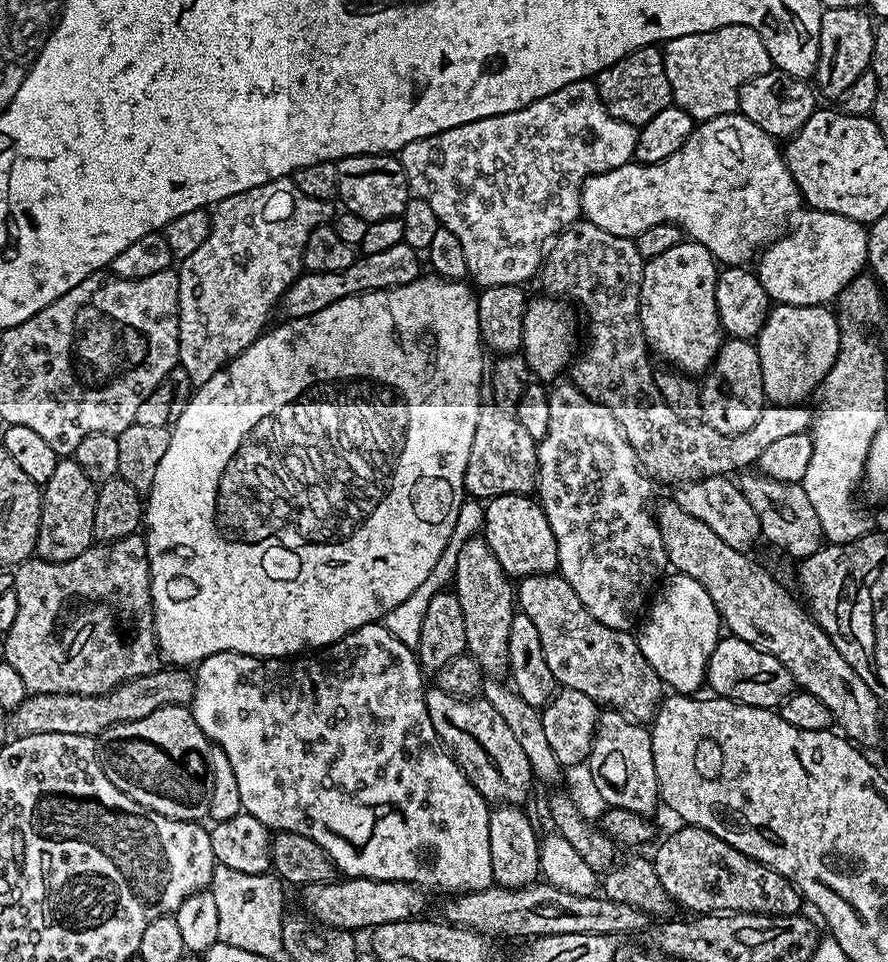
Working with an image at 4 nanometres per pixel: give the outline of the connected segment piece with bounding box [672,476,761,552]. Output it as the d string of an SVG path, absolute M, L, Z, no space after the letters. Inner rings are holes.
M706 476L699 480L685 481L673 492L673 500L686 511L686 514L691 514L700 522L704 522L728 546L746 552L756 540L761 539L761 523L758 516L742 494L739 485L731 477Z

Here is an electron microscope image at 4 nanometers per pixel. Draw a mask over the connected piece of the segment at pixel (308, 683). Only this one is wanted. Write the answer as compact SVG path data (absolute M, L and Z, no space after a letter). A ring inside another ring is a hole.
M373 622L362 626L358 630L354 630L350 634L346 634L338 642L329 644L327 648L313 651L311 654L300 654L295 658L265 658L262 656L247 656L246 654L238 654L237 652L223 652L222 654L210 654L205 660L200 661L194 668L194 679L196 689L192 695L191 710L194 714L194 722L198 722L198 726L202 729L205 736L215 747L223 750L226 758L230 758L230 766L234 769L234 778L238 781L238 798L243 811L249 812L254 818L258 818L258 822L262 822L269 830L276 832L293 832L294 834L302 834L306 838L310 838L314 842L318 842L318 846L322 846L322 850L331 858L332 863L336 865L337 873L343 874L345 877L365 876L371 880L397 880L398 882L406 882L407 884L415 884L417 888L431 890L436 892L450 892L446 894L459 894L462 892L477 892L483 888L493 887L492 867L490 866L490 826L488 825L488 813L490 811L489 801L485 800L482 793L474 787L466 778L466 774L462 771L459 764L452 759L451 752L441 744L438 734L434 730L434 726L430 722L430 714L426 710L426 702L424 701L424 693L426 683L425 673L420 667L420 661L413 649L402 646L402 642L398 642L398 638L394 638L394 634L390 634L390 630L384 628L383 623Z

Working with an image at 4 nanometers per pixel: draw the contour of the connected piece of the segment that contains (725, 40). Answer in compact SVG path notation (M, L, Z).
M722 26L716 32L686 34L662 45L666 78L670 78L672 104L686 110L693 121L712 120L740 107L740 88L750 78L773 71L774 65L762 38L750 26Z

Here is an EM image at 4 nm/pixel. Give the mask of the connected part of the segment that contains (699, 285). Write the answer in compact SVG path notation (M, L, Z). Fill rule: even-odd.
M695 242L673 246L672 249L666 250L666 254L658 254L658 258L645 263L640 287L640 321L644 336L648 339L649 349L657 357L660 355L665 365L687 374L697 374L696 372L704 374L715 362L722 343L718 306L714 298L717 275L718 264L710 254L710 250Z

